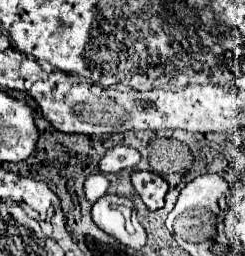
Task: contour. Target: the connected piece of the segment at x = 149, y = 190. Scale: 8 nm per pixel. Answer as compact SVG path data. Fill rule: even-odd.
M135 171L135 173L131 173L131 183L133 183L137 195L141 197L141 201L151 211L157 211L163 207L167 183L159 175L149 173L149 171Z

